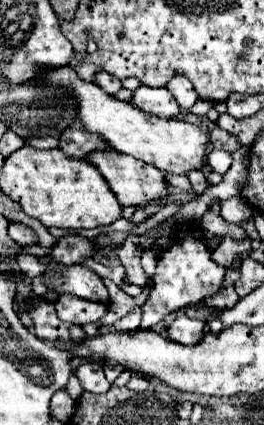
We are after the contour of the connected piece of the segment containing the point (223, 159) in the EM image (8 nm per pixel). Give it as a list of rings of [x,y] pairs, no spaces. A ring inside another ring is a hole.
[[[211,150],[211,154],[207,156],[207,162],[211,164],[213,172],[225,174],[231,166],[231,154],[227,150]]]

